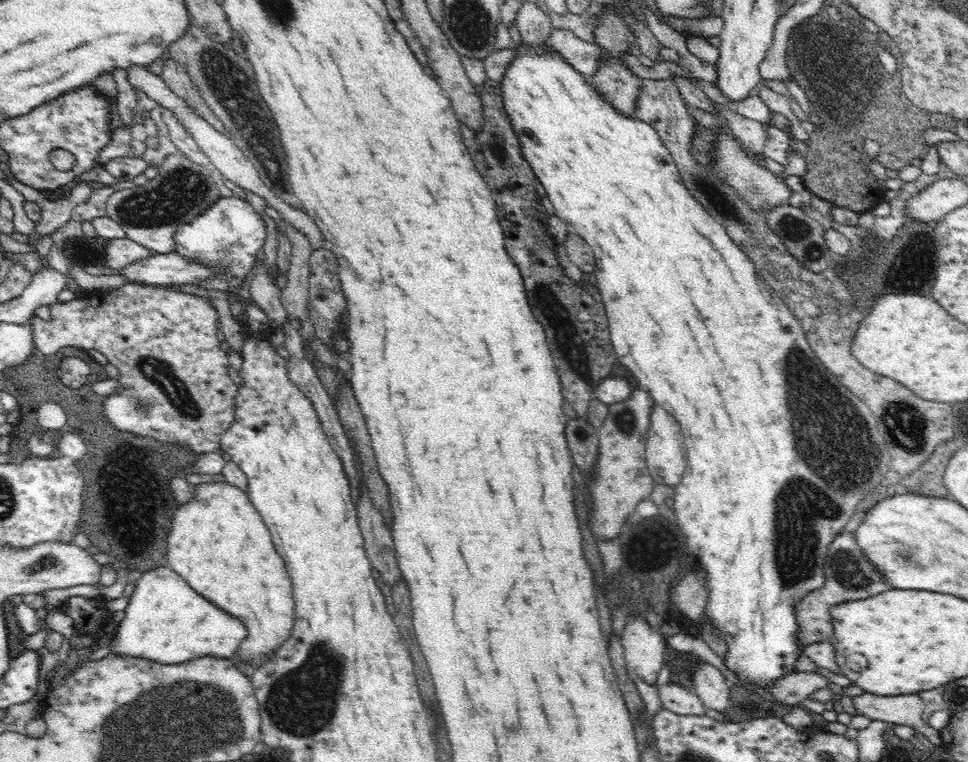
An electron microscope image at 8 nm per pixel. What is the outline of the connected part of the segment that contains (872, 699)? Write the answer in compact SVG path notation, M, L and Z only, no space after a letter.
M864 691L861 696L851 699L857 714L867 716L871 720L890 722L892 726L913 727L935 745L940 740L939 731L928 725L923 701L916 693L904 696L875 696Z

